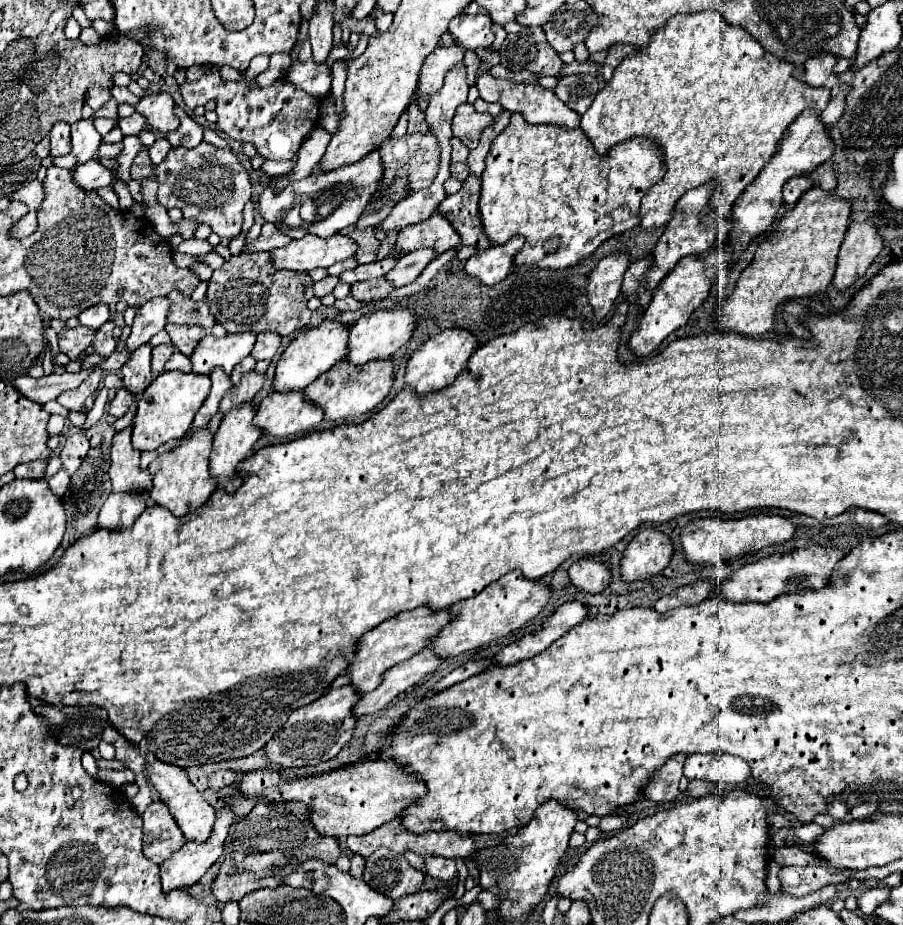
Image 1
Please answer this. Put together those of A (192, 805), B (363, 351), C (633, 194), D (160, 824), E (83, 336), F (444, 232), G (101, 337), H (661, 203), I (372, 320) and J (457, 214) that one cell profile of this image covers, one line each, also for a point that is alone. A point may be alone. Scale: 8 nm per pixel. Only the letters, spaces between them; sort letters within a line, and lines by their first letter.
A
B I
C
D
E
F
G
H
J

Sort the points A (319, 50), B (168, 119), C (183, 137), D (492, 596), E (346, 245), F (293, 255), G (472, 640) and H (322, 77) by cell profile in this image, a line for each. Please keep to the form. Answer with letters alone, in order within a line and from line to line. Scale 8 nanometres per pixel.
A
B
C
D G
E F
H

